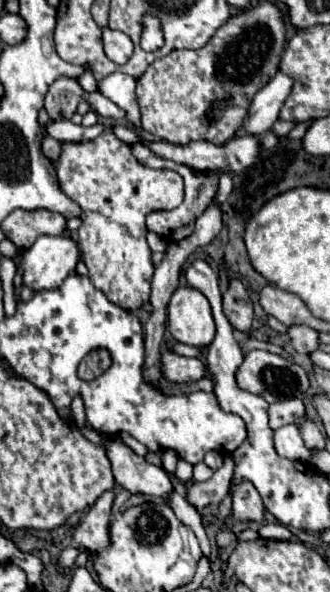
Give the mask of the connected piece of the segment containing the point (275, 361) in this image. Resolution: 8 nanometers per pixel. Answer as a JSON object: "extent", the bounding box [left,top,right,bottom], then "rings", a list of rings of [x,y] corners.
{"extent":[235,351,309,403],"rings":[[[267,351],[245,353],[243,363],[239,365],[235,379],[237,379],[239,389],[261,395],[267,403],[275,403],[275,401],[291,399],[291,397],[303,399],[309,389],[309,379],[307,379],[307,373],[303,371],[303,367],[295,365],[291,359],[283,359],[283,357],[267,353]]]}

